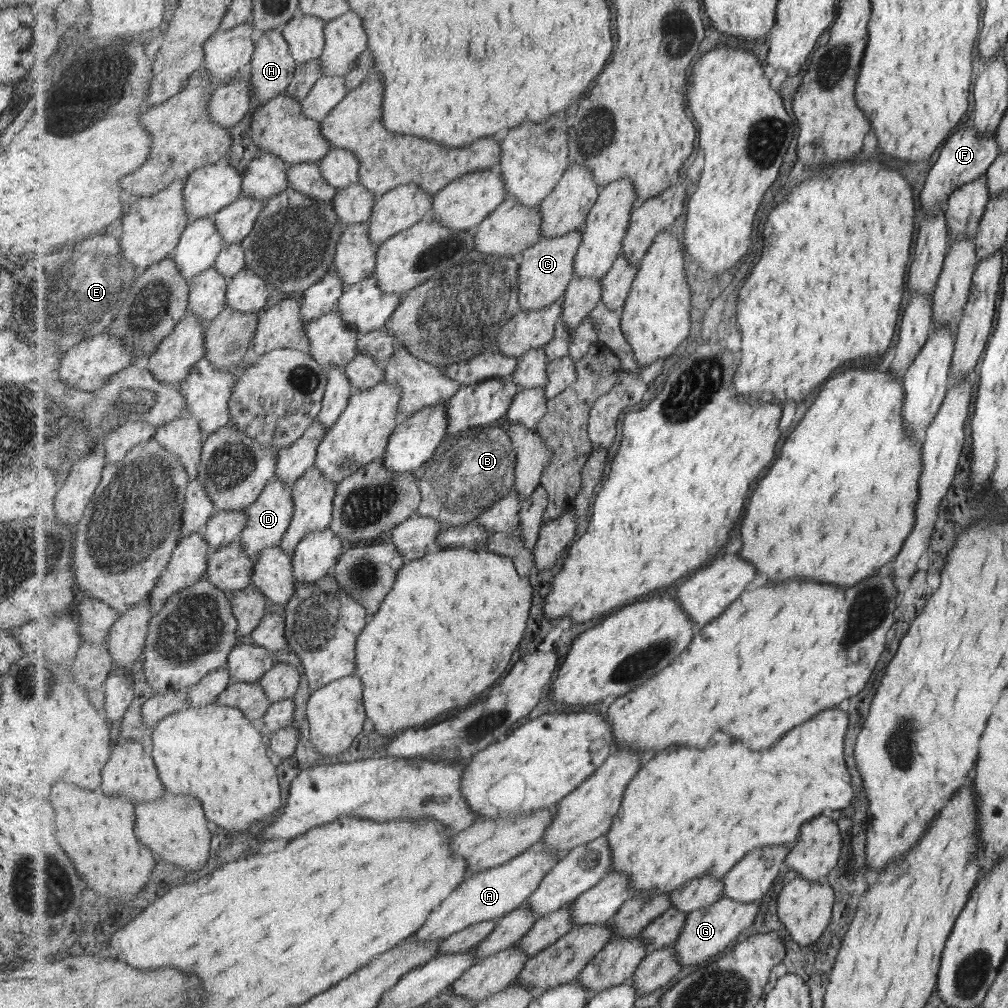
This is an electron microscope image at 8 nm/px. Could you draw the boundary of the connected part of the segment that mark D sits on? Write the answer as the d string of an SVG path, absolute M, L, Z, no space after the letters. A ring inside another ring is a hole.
M276 477L266 486L262 497L246 509L248 523L243 531L241 542L243 548L255 562L265 549L280 545L285 533L290 529L295 512L295 501L291 496L291 490L291 485L285 484L279 477Z

